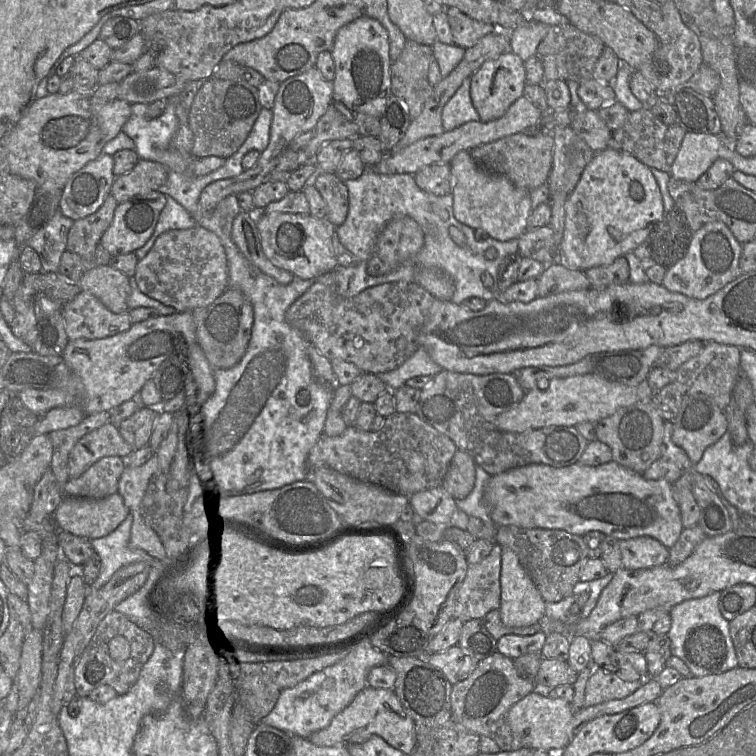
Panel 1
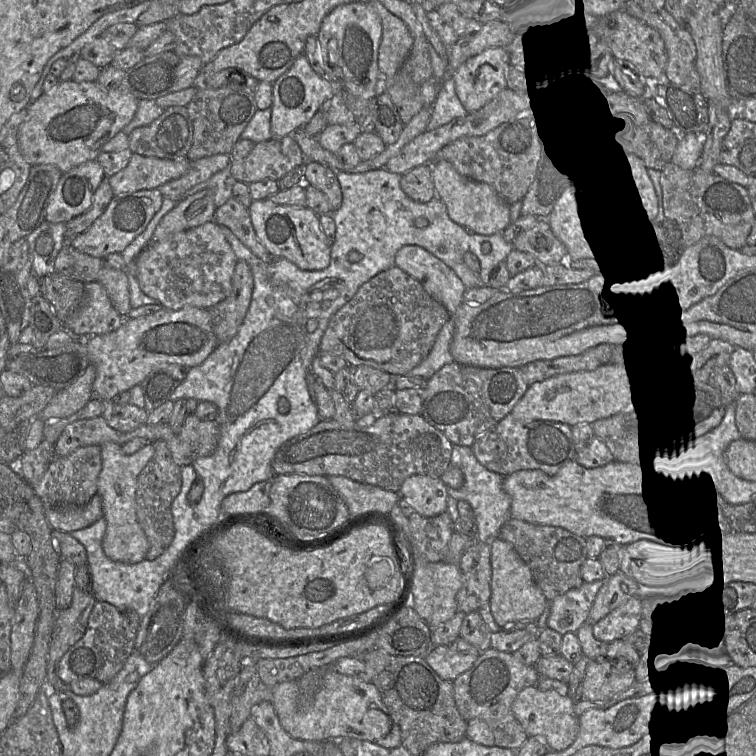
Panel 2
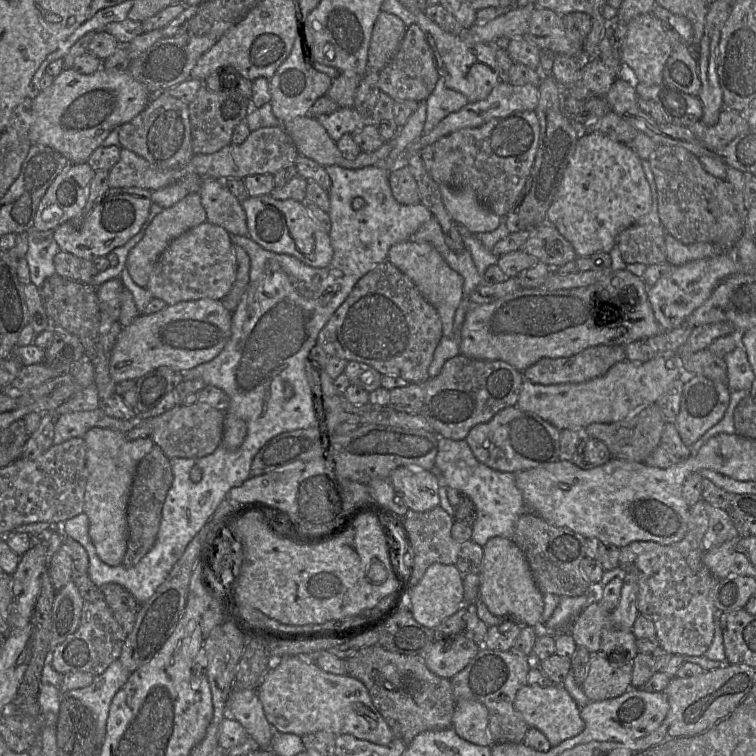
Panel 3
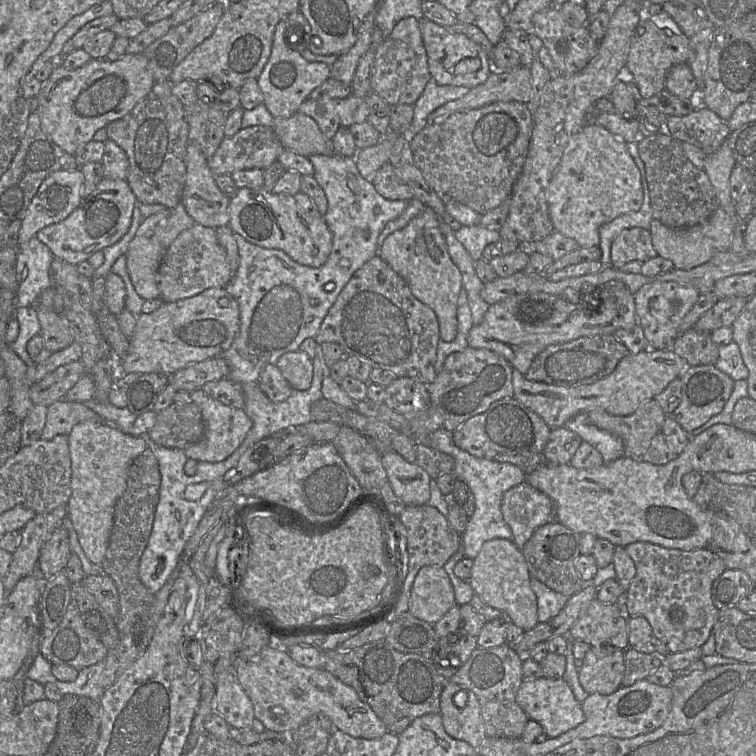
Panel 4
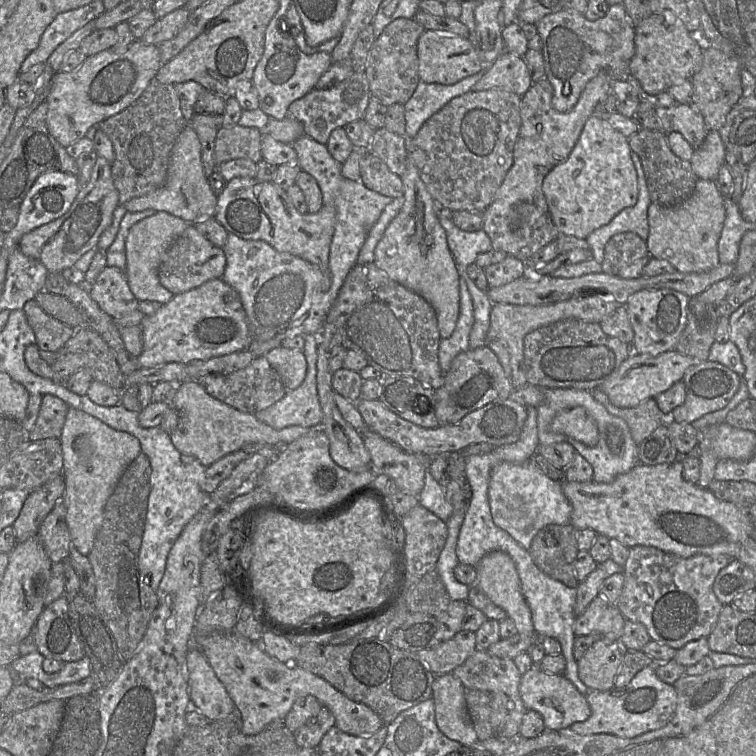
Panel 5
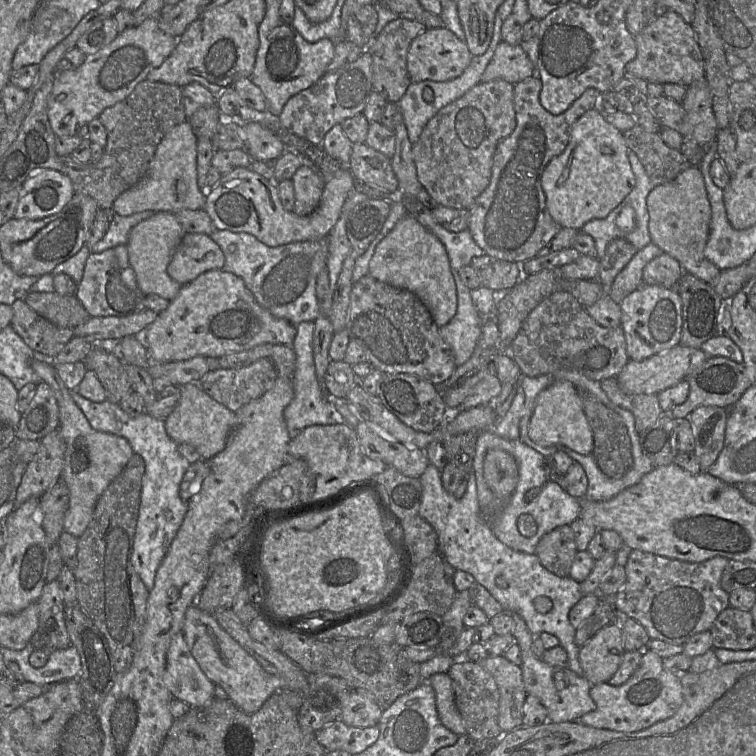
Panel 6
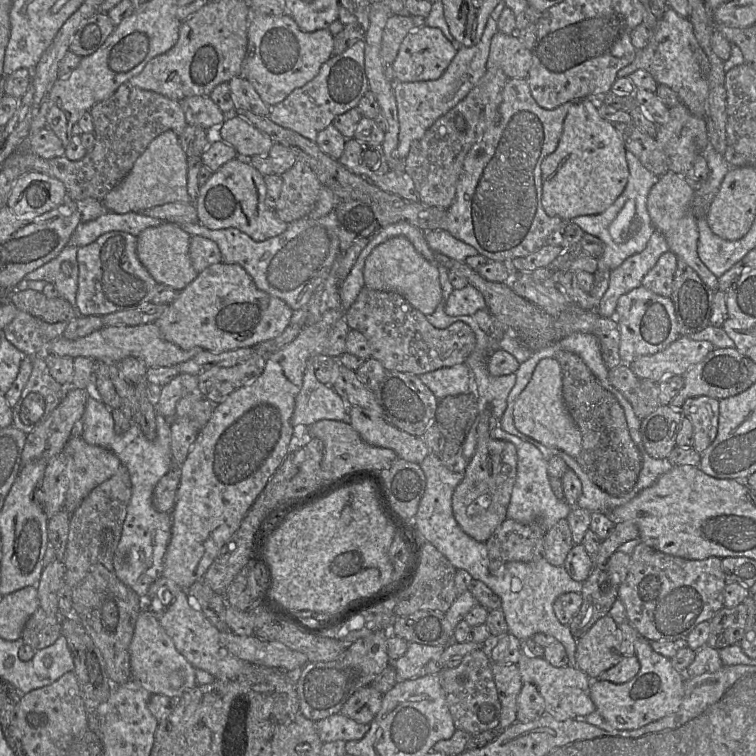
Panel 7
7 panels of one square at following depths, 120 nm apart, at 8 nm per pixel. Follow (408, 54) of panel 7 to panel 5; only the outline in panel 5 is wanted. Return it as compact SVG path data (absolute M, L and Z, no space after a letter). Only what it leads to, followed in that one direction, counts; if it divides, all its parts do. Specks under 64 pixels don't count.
M425 29L418 39L417 54L419 77L426 83L452 85L484 70L470 39L448 32Z

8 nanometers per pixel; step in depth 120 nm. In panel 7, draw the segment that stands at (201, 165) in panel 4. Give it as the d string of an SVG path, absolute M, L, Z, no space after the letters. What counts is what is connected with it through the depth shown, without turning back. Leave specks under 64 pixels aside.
M168 130L151 141L128 175L113 188L102 203L108 212L143 212L168 203L192 203L187 191L187 160L179 135Z

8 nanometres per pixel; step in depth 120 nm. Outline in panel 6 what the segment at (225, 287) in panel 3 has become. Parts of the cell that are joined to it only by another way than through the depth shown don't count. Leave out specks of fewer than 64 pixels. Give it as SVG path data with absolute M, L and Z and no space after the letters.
M186 233L172 253L167 273L185 286L205 272L221 270L224 263L221 248L209 235Z

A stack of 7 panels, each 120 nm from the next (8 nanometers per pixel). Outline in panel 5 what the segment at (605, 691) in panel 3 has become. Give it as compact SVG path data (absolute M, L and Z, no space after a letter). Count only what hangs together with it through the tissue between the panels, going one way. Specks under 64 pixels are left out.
M598 638L578 660L578 676L589 688L599 691L614 688L620 671L624 648L620 641Z

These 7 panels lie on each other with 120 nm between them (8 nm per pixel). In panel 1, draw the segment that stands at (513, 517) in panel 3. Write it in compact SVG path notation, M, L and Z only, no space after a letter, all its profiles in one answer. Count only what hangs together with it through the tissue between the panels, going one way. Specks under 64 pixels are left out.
M476 464L476 479L472 492L464 499L456 499L459 510L454 514L451 525L467 530L469 517L481 519L487 527L498 527L490 516L490 510L485 502L485 488L490 480L488 474L481 466Z

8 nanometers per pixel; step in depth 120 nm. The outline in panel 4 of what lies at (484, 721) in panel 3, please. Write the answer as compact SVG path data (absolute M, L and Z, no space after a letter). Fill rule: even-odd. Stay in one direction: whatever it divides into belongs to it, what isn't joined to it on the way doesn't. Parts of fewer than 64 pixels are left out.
M447 681L440 696L439 714L450 737L466 742L476 750L487 737L479 700L473 691L462 685ZM460 691L467 693L464 707L457 707L454 702L455 695Z

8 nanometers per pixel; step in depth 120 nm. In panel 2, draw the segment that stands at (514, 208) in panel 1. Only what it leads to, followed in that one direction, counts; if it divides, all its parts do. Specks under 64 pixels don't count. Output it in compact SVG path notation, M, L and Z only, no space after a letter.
M434 160L429 164L436 196L444 202L455 223L482 235L502 234L511 224L511 206L490 185L462 176L446 160Z

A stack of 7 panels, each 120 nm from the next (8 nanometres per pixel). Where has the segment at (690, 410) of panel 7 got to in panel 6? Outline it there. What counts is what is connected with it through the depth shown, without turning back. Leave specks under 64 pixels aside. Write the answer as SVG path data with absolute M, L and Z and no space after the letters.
M701 406L686 418L693 428L694 454L700 463L702 472L708 472L723 448L727 416L728 409L717 406Z

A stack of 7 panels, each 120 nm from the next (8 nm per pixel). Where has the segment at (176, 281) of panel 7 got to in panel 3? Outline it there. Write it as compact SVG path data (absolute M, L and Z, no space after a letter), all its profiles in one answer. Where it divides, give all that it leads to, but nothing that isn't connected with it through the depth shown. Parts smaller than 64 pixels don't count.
M189 193L182 200L157 214L148 226L143 238L130 250L126 268L132 280L138 286L147 288L150 273L163 251L184 232L206 222L206 212L201 203L199 193Z

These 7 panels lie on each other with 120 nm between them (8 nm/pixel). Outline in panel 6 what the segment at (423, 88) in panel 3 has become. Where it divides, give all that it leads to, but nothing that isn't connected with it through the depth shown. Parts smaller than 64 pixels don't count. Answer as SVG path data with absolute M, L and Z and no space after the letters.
M397 18L388 22L366 48L372 57L372 89L386 101L398 103L412 83L407 70L407 55L411 42L427 28L418 21Z

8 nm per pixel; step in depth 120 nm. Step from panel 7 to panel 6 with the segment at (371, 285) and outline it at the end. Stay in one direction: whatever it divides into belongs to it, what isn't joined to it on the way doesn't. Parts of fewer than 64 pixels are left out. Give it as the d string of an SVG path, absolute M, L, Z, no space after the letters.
M406 215L376 246L368 274L374 279L414 293L428 308L436 325L449 323L457 312L457 290L443 243L419 221Z

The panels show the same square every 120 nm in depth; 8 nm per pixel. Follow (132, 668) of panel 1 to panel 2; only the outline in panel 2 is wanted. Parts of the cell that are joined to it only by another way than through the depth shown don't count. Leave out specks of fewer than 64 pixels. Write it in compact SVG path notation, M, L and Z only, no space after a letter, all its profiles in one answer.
M97 601L83 637L61 658L58 676L66 686L84 678L92 678L106 684L117 675L127 658L134 652L135 639L136 631L130 627L125 613L107 602Z

